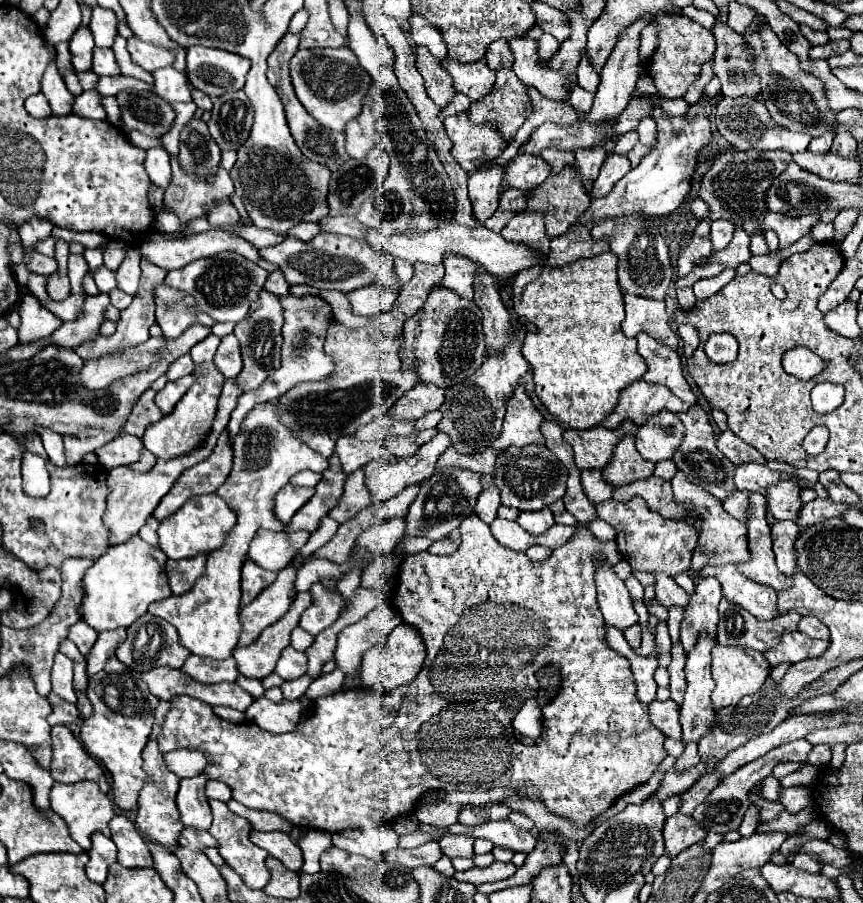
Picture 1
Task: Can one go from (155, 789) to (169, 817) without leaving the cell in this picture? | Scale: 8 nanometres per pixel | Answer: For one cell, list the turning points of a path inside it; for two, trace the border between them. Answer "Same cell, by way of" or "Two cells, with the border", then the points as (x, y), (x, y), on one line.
Same cell, by way of (153, 816)

